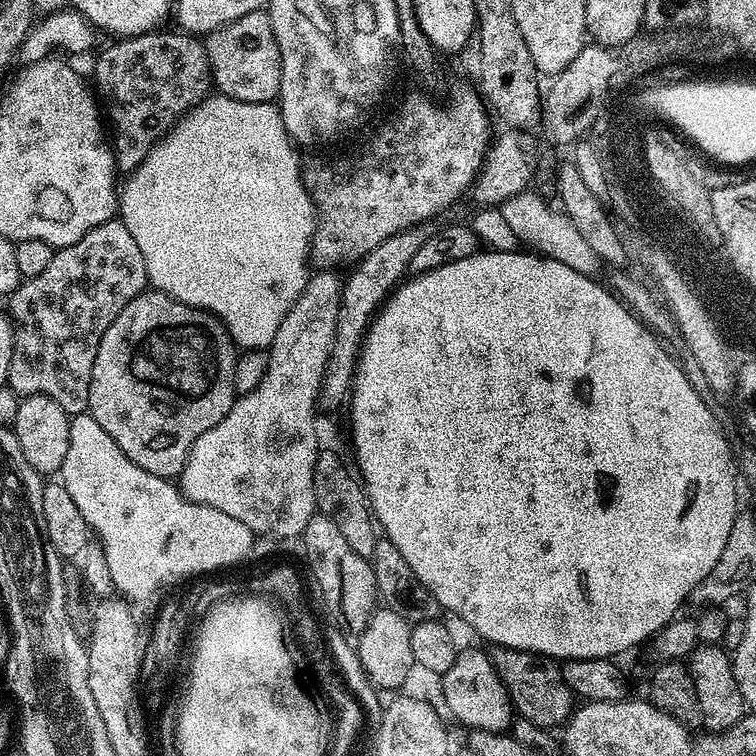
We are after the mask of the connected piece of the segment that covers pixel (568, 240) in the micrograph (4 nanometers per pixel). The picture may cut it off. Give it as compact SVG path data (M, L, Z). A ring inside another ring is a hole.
M532 190L519 192L514 198L504 201L499 207L502 218L507 228L529 249L544 255L550 260L561 262L564 266L569 266L576 273L591 277L602 261L591 249L582 234L575 229L574 224L567 215L557 209L552 210L538 195ZM555 210L555 211L554 211ZM532 247L532 248L531 248Z

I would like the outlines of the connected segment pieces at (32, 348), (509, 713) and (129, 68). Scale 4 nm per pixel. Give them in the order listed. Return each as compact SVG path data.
M113 218L106 221L105 224L94 226L89 232L82 234L82 238L78 238L78 242L74 242L70 246L55 249L50 266L46 266L46 270L42 270L42 274L20 283L7 301L7 304L9 303L9 310L7 309L7 311L10 313L10 319L14 325L14 350L12 351L12 361L8 371L7 387L14 389L21 398L25 396L54 398L54 402L58 402L62 406L62 410L66 410L69 414L87 413L88 399L90 398L90 378L94 370L94 358L98 358L98 346L102 342L102 334L106 334L106 330L110 330L110 322L114 322L114 318L118 318L118 314L122 314L126 302L134 299L139 292L145 291L149 284L142 250L138 250L138 242L134 242L134 234L130 234L130 230L124 225L124 221L119 218Z
M476 648L457 651L456 661L444 673L442 682L444 704L458 723L465 724L465 729L503 733L511 725L514 719L512 700L487 651L479 652Z
M180 30L164 31L117 39L96 60L94 88L110 125L116 167L124 174L135 172L150 150L214 88L205 41Z

